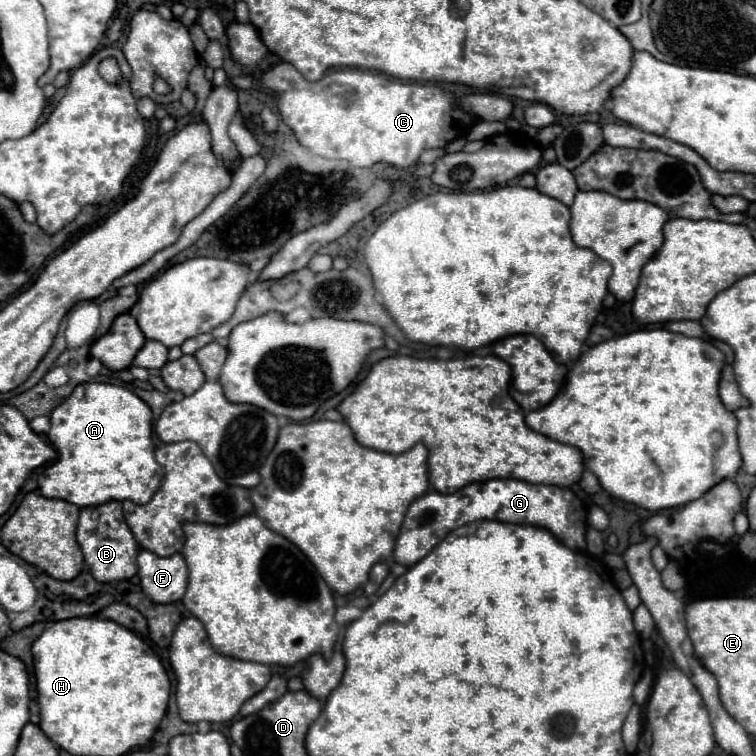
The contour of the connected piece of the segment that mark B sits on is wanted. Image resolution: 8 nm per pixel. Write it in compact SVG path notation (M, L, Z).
M106 502L100 506L82 508L76 538L78 538L78 544L82 548L84 562L98 582L130 580L138 572L136 556L140 552L140 546L134 540L134 534L130 532L130 528L124 520L122 502Z

